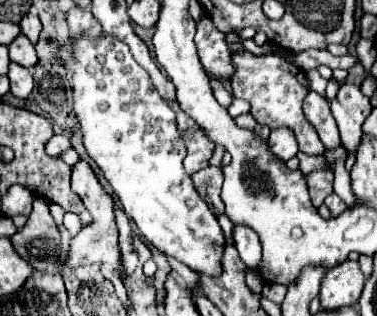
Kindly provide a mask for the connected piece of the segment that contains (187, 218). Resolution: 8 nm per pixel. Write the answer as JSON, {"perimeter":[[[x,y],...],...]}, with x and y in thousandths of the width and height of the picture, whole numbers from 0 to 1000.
{"perimeter":[[[268,108],[257,127],[215,120],[178,152],[156,152],[151,177],[188,228],[188,278],[199,304],[194,348],[220,405],[220,456],[300,589],[326,652],[326,671],[363,709],[374,741],[438,810],[485,829],[523,867],[581,880],[586,816],[597,791],[592,728],[576,703],[576,684],[517,608],[507,557],[485,538],[491,462],[469,418],[464,354],[411,291],[395,234],[353,190],[332,133],[310,133],[310,120],[279,120],[279,108]]]}

